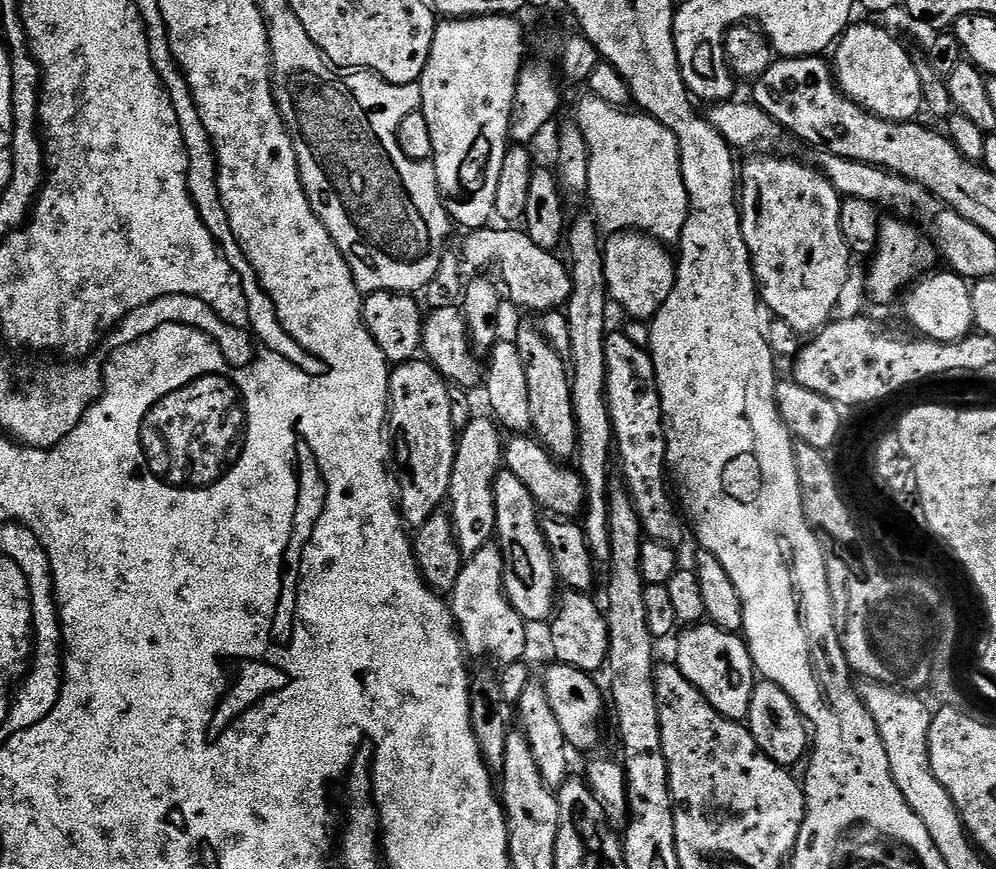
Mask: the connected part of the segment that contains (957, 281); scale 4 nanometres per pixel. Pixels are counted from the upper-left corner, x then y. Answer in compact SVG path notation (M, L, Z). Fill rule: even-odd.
M951 270L933 271L917 279L907 289L904 300L904 312L908 320L917 328L921 337L937 340L940 344L949 344L962 340L974 332L974 302L969 281L957 276ZM908 296L908 297L907 297Z

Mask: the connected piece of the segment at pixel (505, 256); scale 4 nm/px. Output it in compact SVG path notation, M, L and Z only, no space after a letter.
M485 226L467 233L464 240L464 252L462 251L462 260L469 268L497 268L500 271L499 283L503 291L520 308L529 308L532 312L545 314L563 309L568 303L572 293L572 273L569 265L559 260L555 251L548 251L541 248L537 243L532 242L524 230L516 226L500 226L504 228L492 228Z

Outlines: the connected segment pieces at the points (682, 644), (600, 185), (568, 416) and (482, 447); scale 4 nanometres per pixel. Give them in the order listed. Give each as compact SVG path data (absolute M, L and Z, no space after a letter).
M707 622L685 627L679 636L674 657L677 670L700 691L710 706L714 706L714 710L718 710L718 714L731 720L747 721L750 698L758 683L747 643L737 633L715 628Z
M591 94L585 97L580 109L574 113L574 119L580 125L586 138L586 146L590 150L587 199L592 200L592 208L596 211L595 223L603 231L605 228L605 233L608 234L635 230L655 237L665 246L675 245L680 239L688 217L688 190L684 185L680 146L676 141L676 135L652 116L615 108Z
M536 324L522 325L516 332L514 343L518 354L522 354L522 366L526 366L526 382L530 385L531 431L543 444L549 456L553 458L575 457L576 419L574 418L570 368L565 357L548 341Z
M477 415L456 442L456 457L450 474L447 503L452 504L450 515L456 530L456 541L465 557L478 554L496 535L496 510L494 508L494 484L504 468L505 437L495 419Z

